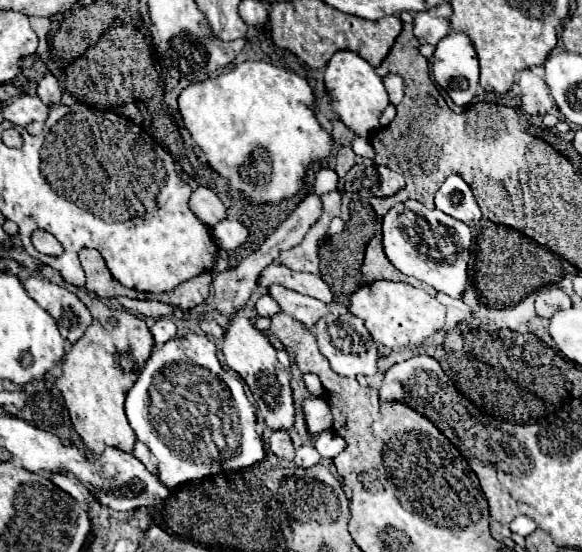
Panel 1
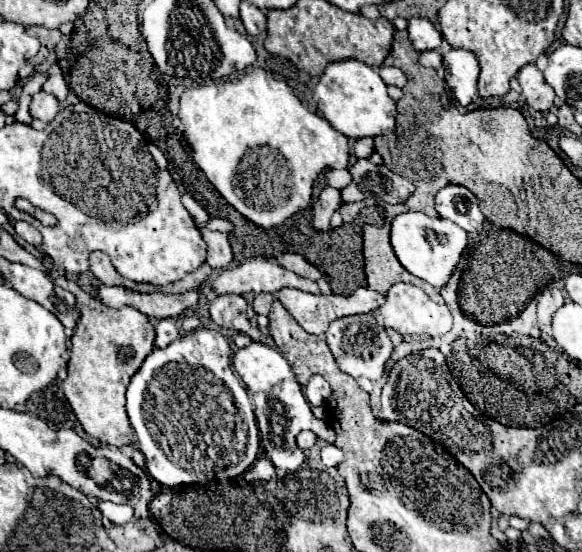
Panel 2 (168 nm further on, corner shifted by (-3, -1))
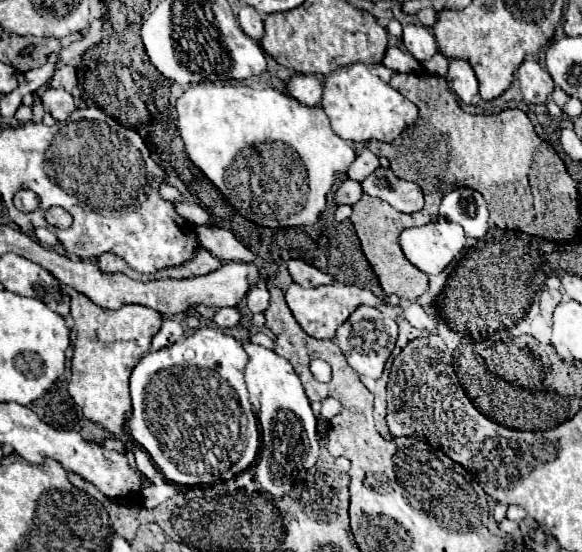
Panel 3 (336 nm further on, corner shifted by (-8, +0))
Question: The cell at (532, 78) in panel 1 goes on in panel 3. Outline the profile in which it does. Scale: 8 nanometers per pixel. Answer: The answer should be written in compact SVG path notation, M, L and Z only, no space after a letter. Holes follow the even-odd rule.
M525 60L517 68L519 86L523 92L523 98L533 104L545 104L547 96L553 92L553 80L549 72L535 60Z

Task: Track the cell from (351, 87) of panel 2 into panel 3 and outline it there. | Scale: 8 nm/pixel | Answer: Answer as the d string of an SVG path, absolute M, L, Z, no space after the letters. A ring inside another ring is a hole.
M351 64L337 68L325 80L323 88L323 110L331 120L331 128L337 136L353 142L393 142L407 126L417 120L417 106L411 100L405 100L397 90L371 74L365 64Z

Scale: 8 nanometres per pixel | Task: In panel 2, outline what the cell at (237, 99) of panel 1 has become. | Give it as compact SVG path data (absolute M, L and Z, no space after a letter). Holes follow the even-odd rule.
M260 67L256 69L250 69L238 77L230 77L230 79L222 79L212 81L209 84L204 84L202 87L194 87L194 89L188 89L182 93L180 97L180 111L178 111L178 117L180 121L184 123L184 135L194 151L194 161L196 165L204 171L206 179L216 187L216 191L238 211L242 213L246 219L250 219L252 223L260 225L260 227L276 227L280 223L284 223L288 217L292 217L296 211L300 209L306 209L310 205L310 197L312 197L312 183L314 179L320 175L320 171L324 169L344 169L348 165L348 139L344 135L340 135L340 131L336 131L324 117L308 111L302 101L294 95L292 87L286 83L286 81L280 81L276 79L270 71L264 71Z

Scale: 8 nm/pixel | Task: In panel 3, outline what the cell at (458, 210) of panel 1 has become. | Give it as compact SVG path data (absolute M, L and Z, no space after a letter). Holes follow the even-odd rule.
M457 188L449 192L441 202L439 216L463 226L467 238L483 238L489 230L485 198L471 188Z

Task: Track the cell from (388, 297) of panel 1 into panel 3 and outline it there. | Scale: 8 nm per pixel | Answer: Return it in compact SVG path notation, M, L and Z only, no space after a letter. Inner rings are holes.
M407 304L405 306L405 318L409 320L411 326L425 330L425 332L433 332L437 328L437 320L431 318L429 314L425 314L419 304Z

